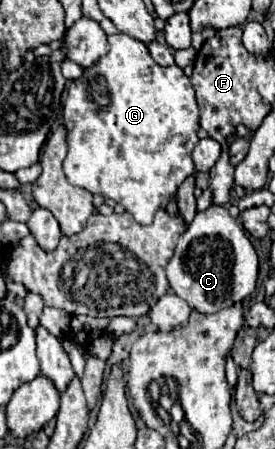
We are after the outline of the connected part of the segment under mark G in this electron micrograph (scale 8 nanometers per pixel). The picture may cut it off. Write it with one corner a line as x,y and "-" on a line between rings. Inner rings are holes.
115,34
111,36
109,40
109,52
105,56
101,56
93,68
85,68
83,74
77,78
77,80
71,80
69,82
69,92
67,92
67,100
63,104
63,124
67,128
67,146
69,146
69,152
63,160
63,172
67,176
67,180
73,184
73,186
79,186
79,188
85,188
89,190
91,194
101,194
103,198
111,198
115,200
117,204
121,204
139,224
147,226
153,222
153,216
157,210
165,208
171,200
175,200
177,196
177,188
181,186
181,182
191,176
195,172
195,166
193,166
193,160
191,160
191,152
195,148
195,144
199,142
197,138
197,130
199,130
199,108
197,108
197,102
195,102
195,90
191,86
191,80
185,76
185,72
179,68
179,66
159,66
147,46
127,34

